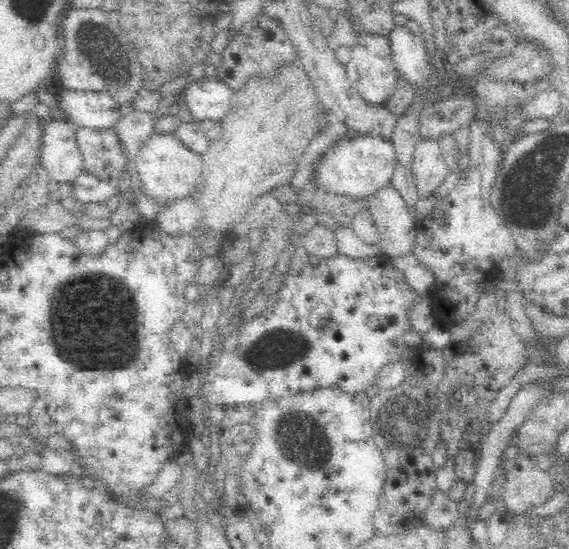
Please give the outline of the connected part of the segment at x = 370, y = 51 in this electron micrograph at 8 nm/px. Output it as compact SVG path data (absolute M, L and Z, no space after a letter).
M359 32L350 41L351 57L345 64L348 80L362 101L372 107L382 107L383 104L394 94L399 74L394 68L391 56L392 47L389 35Z

